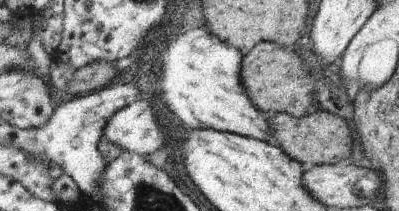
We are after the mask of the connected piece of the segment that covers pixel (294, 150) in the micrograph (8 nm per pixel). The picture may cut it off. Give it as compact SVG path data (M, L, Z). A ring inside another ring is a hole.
M315 110L303 117L278 113L270 115L270 128L274 130L274 142L302 164L311 167L331 165L347 161L352 152L352 136L345 119L329 111Z

